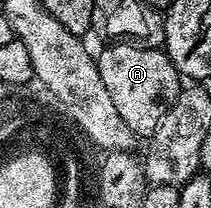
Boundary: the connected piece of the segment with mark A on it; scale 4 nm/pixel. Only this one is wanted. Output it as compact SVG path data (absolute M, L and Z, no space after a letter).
M114 43L105 45L95 62L111 101L115 101L115 109L119 109L119 117L127 121L134 136L151 136L183 88L182 76L177 74L169 56L161 49Z

